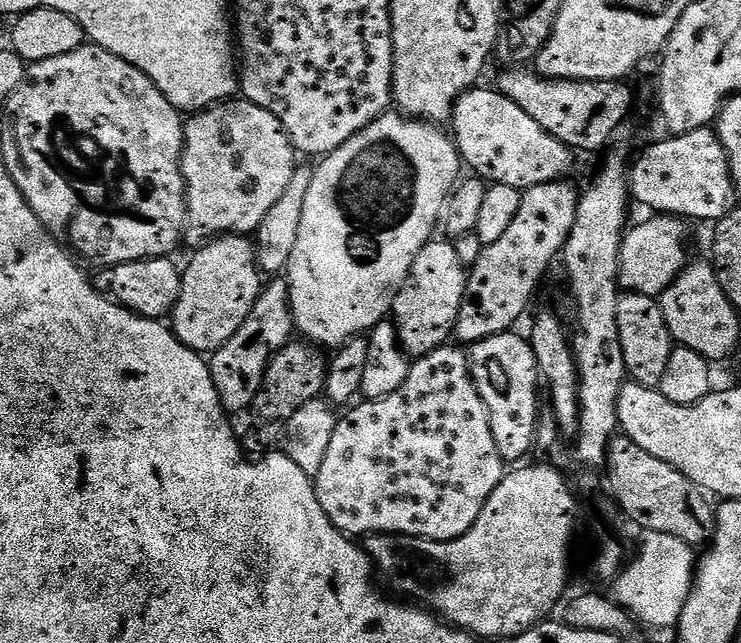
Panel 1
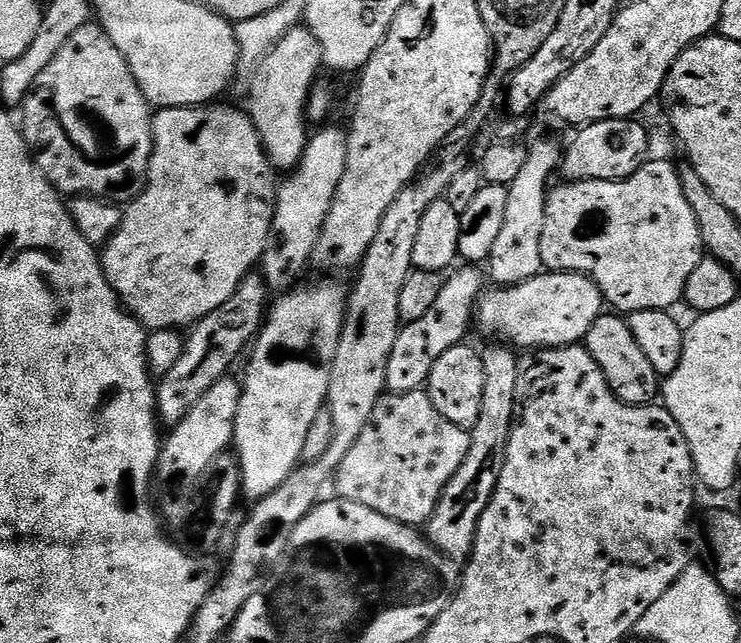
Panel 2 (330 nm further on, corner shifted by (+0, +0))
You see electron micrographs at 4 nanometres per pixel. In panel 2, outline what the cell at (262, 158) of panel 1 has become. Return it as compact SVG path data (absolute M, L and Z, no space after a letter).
M209 102L203 106L190 108L162 108L152 117L152 157L148 167L148 179L143 192L123 209L124 217L118 230L108 239L102 249L102 263L104 273L110 286L116 291L116 296L127 311L131 312L145 329L157 332L158 330L184 330L195 326L206 314L218 310L222 302L238 290L238 286L259 265L260 256L270 234L270 226L276 209L276 193L278 191L277 169L272 167L264 147L260 141L258 130L248 116L247 111L236 108L227 108L224 102Z

